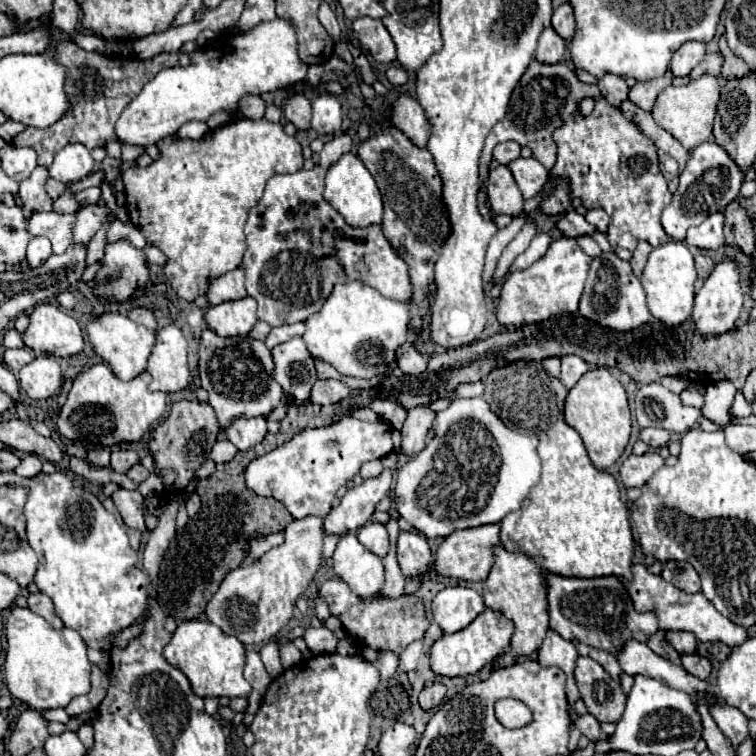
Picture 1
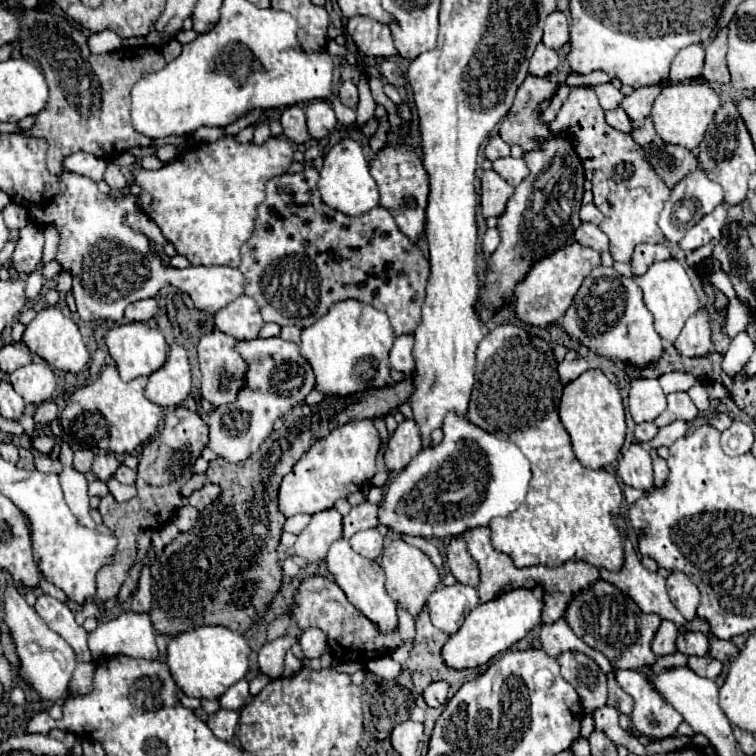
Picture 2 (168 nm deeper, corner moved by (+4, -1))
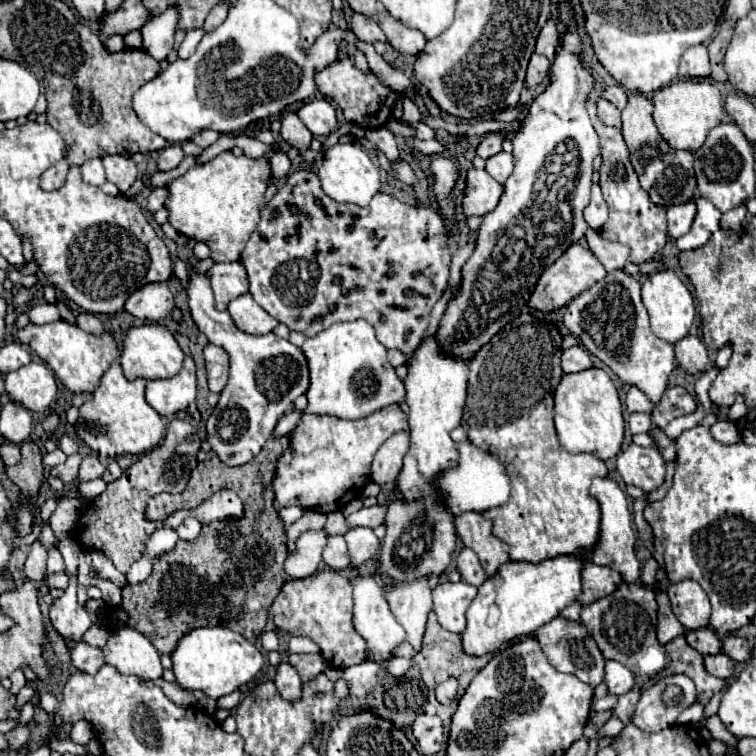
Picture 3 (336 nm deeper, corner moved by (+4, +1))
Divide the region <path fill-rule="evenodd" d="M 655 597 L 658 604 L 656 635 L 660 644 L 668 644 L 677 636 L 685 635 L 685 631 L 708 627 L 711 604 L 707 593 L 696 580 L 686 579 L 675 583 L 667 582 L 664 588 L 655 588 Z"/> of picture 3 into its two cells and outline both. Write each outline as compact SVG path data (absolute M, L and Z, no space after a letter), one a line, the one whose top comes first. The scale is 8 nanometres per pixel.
M696 580L667 582L664 592L671 601L672 613L686 631L708 627L711 604L707 593Z
M663 587L655 588L655 597L658 604L658 624L656 629L657 639L665 645L679 635L685 635L686 629L680 625L679 620L672 613L671 601L664 592Z

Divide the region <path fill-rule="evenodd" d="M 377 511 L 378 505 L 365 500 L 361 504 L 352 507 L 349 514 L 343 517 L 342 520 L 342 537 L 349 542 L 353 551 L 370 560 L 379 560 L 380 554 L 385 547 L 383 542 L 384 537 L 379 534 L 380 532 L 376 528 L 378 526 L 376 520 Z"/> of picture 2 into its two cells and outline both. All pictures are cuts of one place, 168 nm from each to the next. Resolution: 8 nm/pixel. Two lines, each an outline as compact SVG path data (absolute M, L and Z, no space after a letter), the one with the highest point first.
M367 500L352 507L349 514L343 517L342 537L348 541L356 532L376 528L378 526L376 520L377 511L378 505Z
M369 528L368 530L356 532L354 536L351 536L348 542L353 551L360 554L360 556L364 556L364 558L379 560L385 546L384 537L377 530L377 528Z

